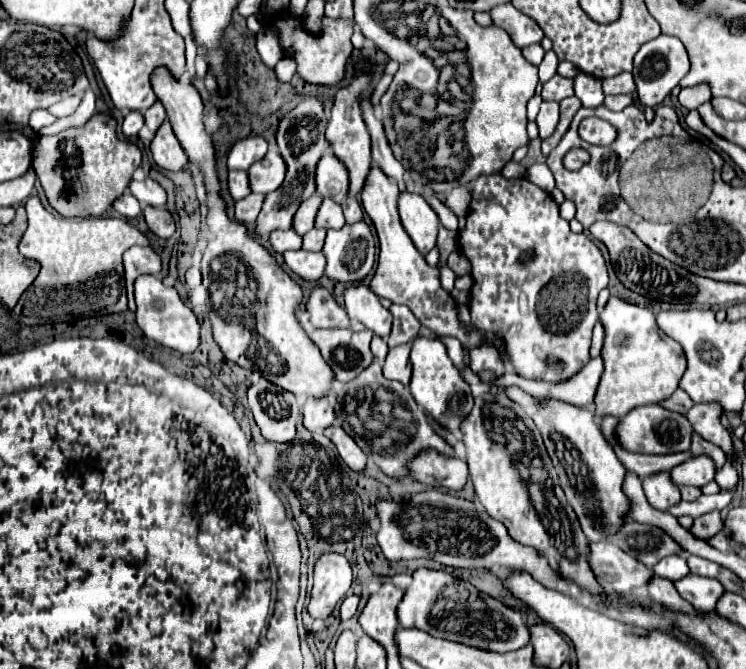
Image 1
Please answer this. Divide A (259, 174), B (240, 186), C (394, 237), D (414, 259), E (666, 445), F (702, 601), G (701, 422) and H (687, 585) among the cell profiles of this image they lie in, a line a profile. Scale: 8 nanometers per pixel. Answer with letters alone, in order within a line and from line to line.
A
B
C D
E
F H
G

